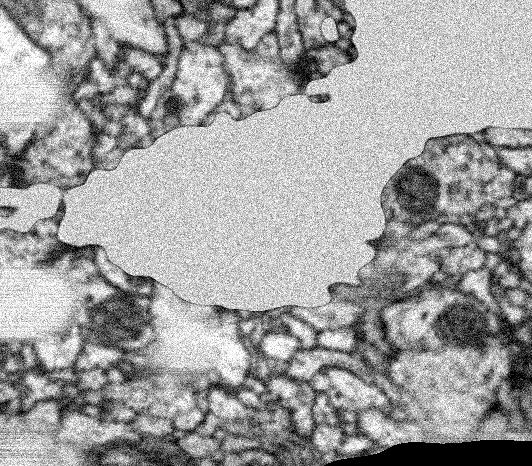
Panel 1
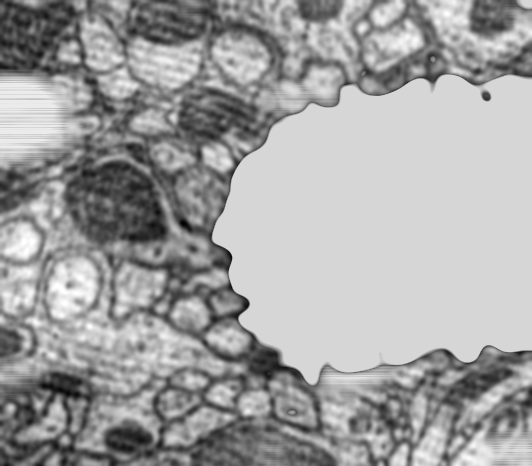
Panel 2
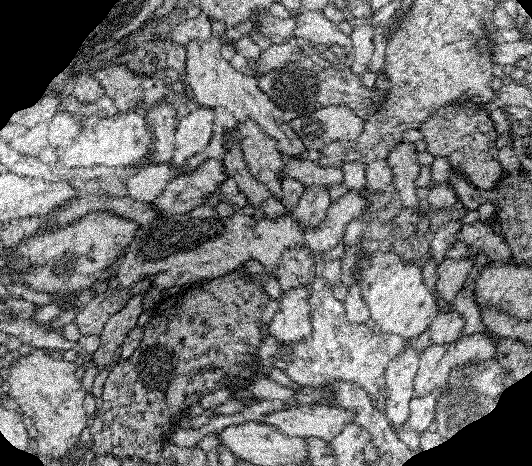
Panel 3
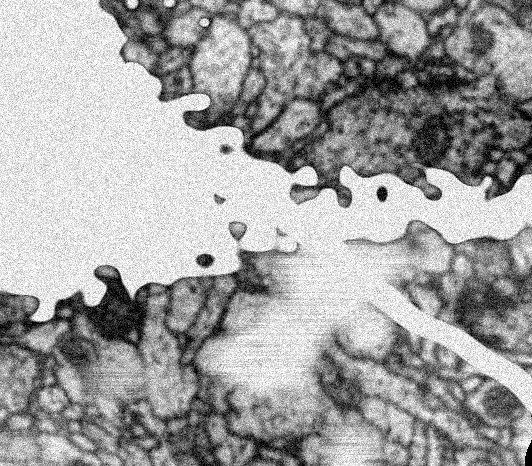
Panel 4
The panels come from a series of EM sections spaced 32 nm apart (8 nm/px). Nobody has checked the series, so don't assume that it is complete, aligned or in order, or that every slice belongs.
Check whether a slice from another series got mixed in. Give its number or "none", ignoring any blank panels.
2

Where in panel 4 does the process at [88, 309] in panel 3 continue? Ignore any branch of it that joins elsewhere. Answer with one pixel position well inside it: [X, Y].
[428, 253]

